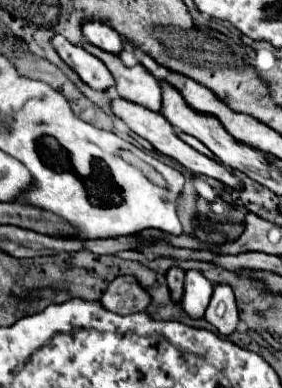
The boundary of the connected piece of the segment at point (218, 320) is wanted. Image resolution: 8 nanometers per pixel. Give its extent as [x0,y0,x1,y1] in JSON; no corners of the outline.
[204,283,238,335]

